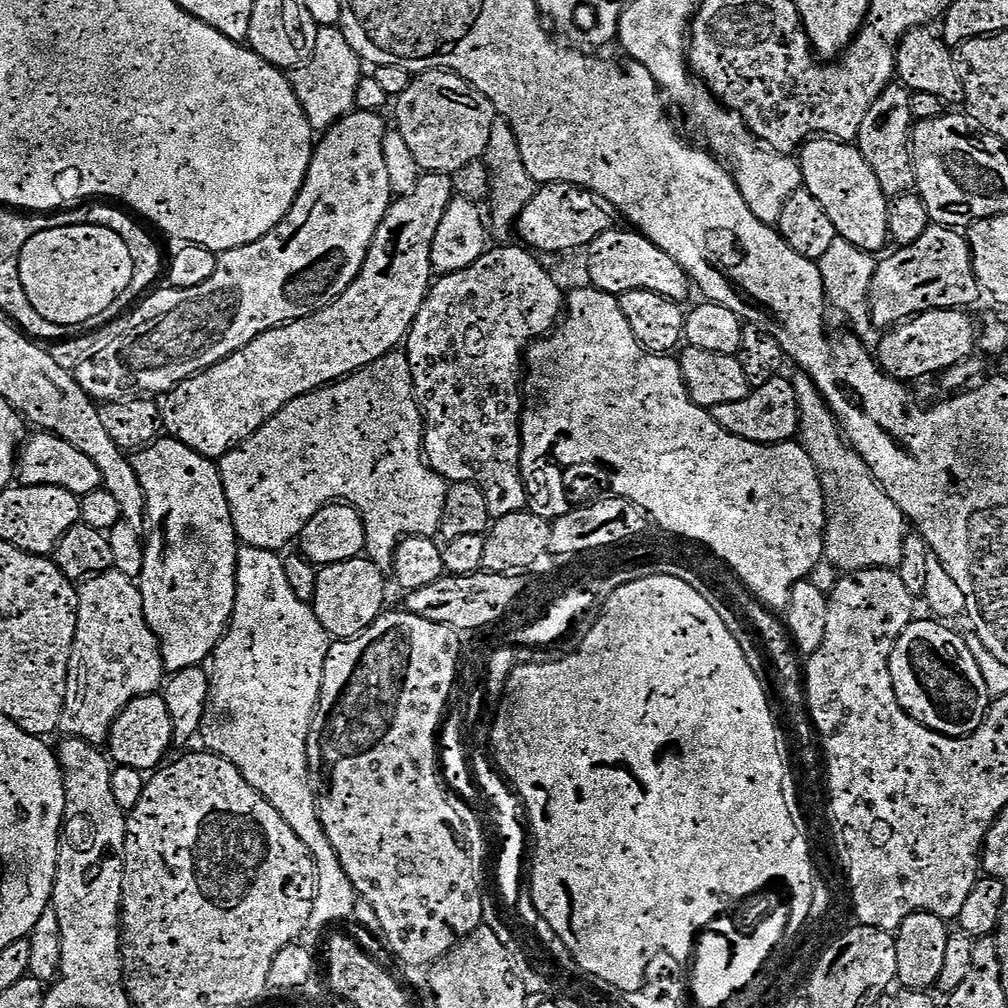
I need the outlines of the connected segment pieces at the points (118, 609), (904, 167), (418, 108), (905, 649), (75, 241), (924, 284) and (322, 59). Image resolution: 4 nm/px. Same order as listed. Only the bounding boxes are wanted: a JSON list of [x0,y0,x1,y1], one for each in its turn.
[[59,570,165,745],[854,82,916,198],[395,70,498,174],[888,619,990,737],[20,226,134,325],[868,224,982,330],[291,28,362,134]]

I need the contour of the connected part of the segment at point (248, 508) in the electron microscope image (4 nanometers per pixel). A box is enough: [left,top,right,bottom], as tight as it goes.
[218,350,450,569]

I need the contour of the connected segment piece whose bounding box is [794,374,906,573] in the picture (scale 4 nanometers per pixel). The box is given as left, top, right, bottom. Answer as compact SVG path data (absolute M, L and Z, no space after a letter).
M800 374L794 380L796 409L800 412L798 440L814 462L824 491L824 554L827 563L844 568L845 573L861 572L863 568L899 569L906 535L904 515L890 502L872 477L869 461L863 460L844 439L820 392L808 376Z

